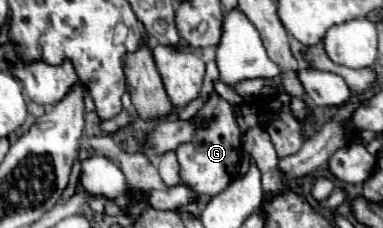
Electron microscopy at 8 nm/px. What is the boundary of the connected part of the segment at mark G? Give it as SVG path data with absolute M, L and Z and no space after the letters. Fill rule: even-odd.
M212 94L208 98L206 106L196 114L198 124L200 124L200 120L208 120L208 126L200 126L196 130L196 136L192 142L178 146L176 156L178 156L180 168L182 168L182 172L180 172L182 182L200 194L198 202L200 202L200 208L204 208L212 196L220 194L232 182L236 164L240 160L238 150L242 150L242 140L240 140L240 128L236 124L236 116L234 116L234 108L218 94Z

